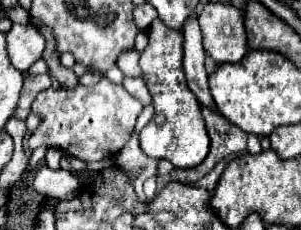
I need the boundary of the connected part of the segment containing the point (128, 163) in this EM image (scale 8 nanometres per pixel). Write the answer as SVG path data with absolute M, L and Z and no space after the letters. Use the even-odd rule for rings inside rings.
M133 135L131 139L129 139L129 143L115 155L115 165L117 167L121 167L121 169L125 169L129 175L131 175L131 171L133 171L133 189L135 189L135 193L137 193L137 197L141 199L141 201L147 201L147 197L145 197L145 193L143 193L143 183L149 179L149 177L153 177L153 175L157 175L157 161L155 159L151 159L151 157L147 157L143 151L141 151L141 147L139 147L139 139Z

